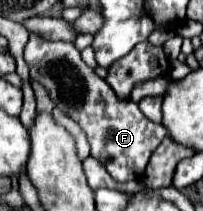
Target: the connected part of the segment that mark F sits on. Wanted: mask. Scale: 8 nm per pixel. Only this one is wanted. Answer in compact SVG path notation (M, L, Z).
M30 34L28 44L24 46L24 58L30 66L30 76L50 92L56 108L82 126L92 146L92 156L106 166L108 174L116 182L140 180L152 152L166 138L166 128L148 120L136 102L118 98L108 82L84 64L80 50L72 42L44 42L44 38Z

